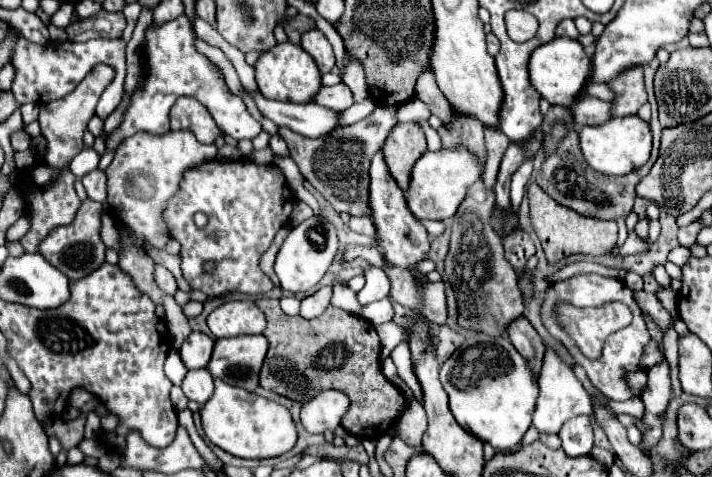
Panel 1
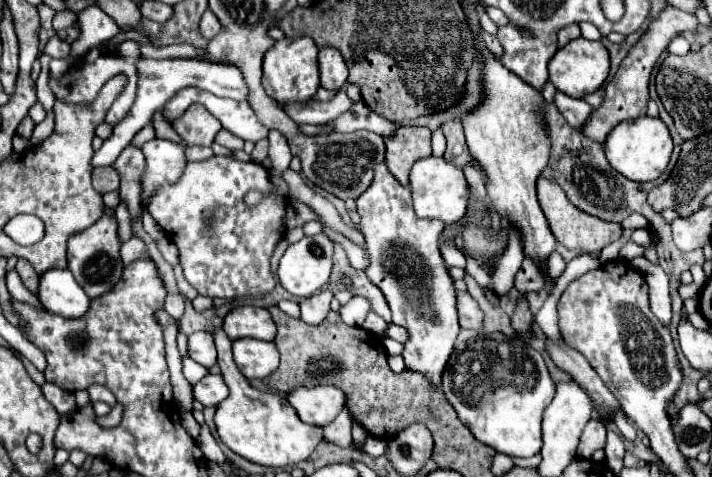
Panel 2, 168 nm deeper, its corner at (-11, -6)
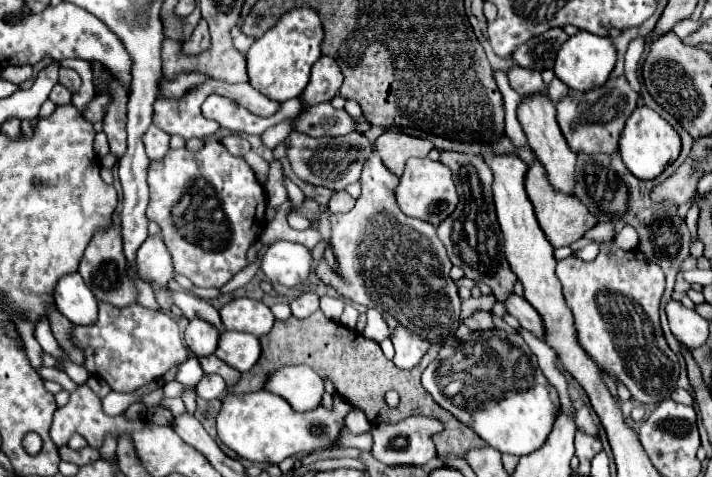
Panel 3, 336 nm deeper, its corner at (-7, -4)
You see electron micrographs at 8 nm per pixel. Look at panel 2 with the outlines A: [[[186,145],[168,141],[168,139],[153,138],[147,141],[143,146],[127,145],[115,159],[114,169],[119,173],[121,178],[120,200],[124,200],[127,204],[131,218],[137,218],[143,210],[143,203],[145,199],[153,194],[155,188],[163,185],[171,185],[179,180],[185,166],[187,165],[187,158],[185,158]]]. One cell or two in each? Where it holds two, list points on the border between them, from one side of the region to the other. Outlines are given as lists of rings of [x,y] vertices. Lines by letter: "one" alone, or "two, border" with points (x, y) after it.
A: two, border (140, 148), (145, 159), (145, 170), (141, 176), (141, 200), (143, 202)

